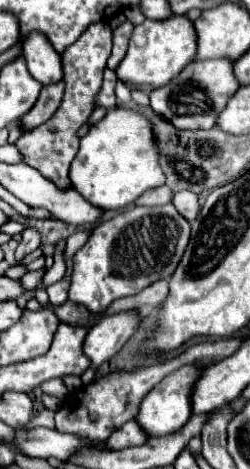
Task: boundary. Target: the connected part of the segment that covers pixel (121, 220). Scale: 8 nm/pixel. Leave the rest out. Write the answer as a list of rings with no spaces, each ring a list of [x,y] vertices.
[[[172,204],[154,208],[134,206],[130,210],[124,210],[112,220],[100,222],[90,234],[88,242],[74,254],[74,274],[68,298],[76,304],[84,304],[90,312],[102,312],[116,298],[134,296],[156,280],[168,280],[168,276],[176,272],[176,264],[180,262],[180,256],[184,254],[188,240],[190,240],[190,222],[184,220],[184,216],[180,216],[180,212],[176,212]]]

